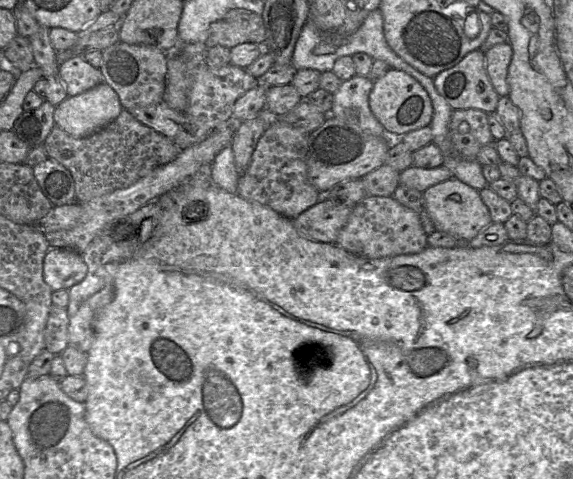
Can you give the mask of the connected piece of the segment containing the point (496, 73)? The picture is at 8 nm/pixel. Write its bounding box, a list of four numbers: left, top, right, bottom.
[485,41,512,97]

